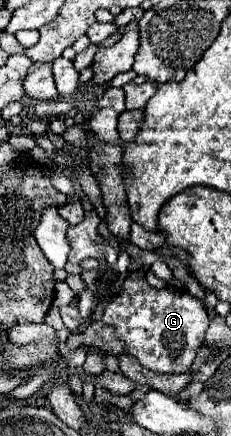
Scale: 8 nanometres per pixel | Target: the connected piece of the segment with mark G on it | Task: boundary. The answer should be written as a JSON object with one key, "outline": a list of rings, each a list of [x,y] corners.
{"outline":[[[131,276],[123,282],[121,292],[105,306],[103,324],[115,328],[115,336],[127,346],[127,354],[135,356],[143,366],[161,374],[185,374],[195,360],[199,346],[203,344],[209,316],[203,302],[189,292],[177,292],[175,288],[153,288],[143,276]]]}

